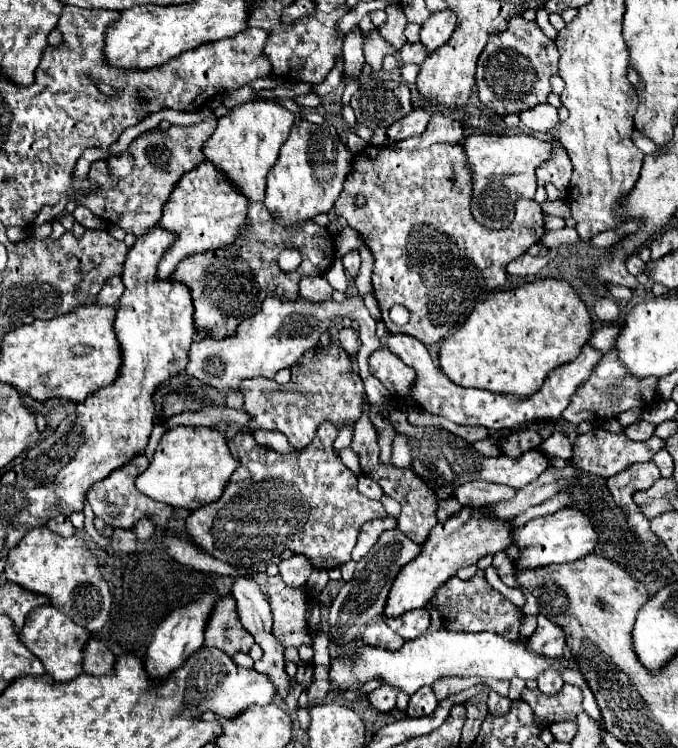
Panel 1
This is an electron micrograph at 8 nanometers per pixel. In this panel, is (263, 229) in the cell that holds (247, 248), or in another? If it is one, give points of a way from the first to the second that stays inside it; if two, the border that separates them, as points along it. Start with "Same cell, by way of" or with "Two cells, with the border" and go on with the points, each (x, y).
Same cell, by way of (252, 238)

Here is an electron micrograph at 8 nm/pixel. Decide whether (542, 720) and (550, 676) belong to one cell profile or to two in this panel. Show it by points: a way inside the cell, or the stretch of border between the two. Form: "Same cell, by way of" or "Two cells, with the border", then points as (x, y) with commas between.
Two cells, with the border (538, 689), (542, 691), (542, 693), (553, 695), (554, 693), (558, 693), (558, 691), (562, 689), (566, 681)

